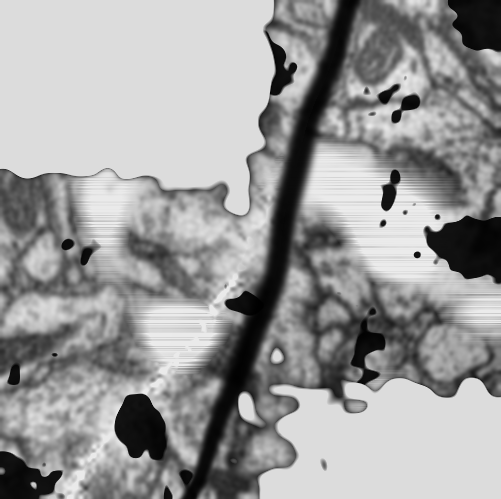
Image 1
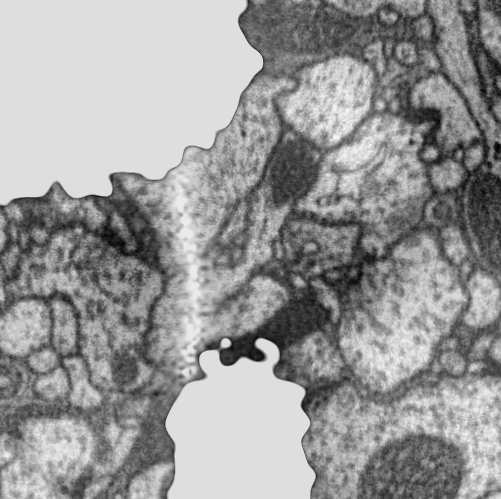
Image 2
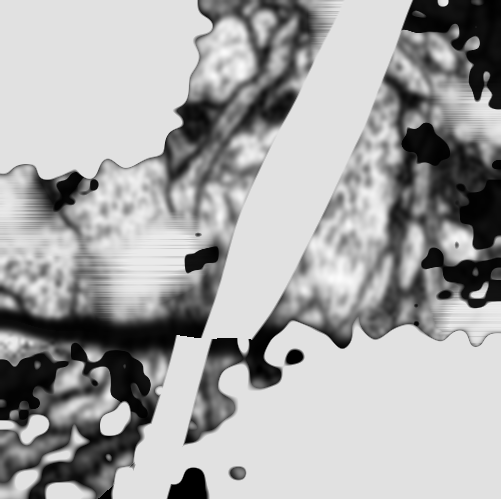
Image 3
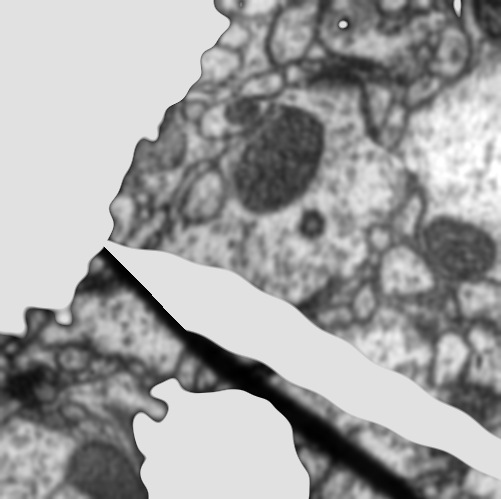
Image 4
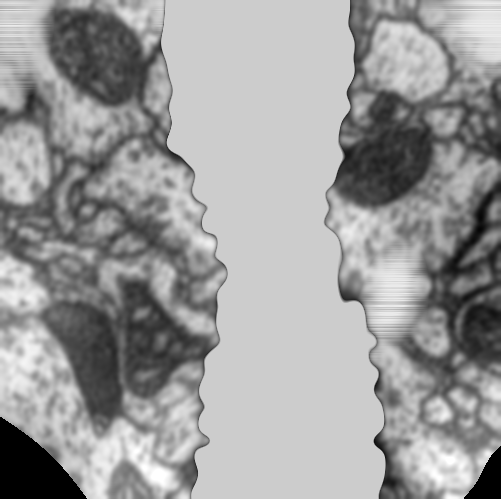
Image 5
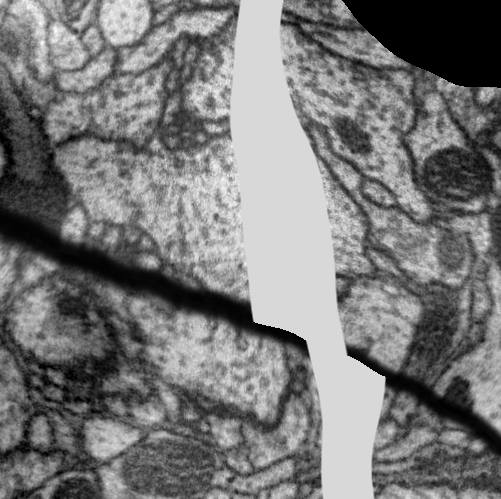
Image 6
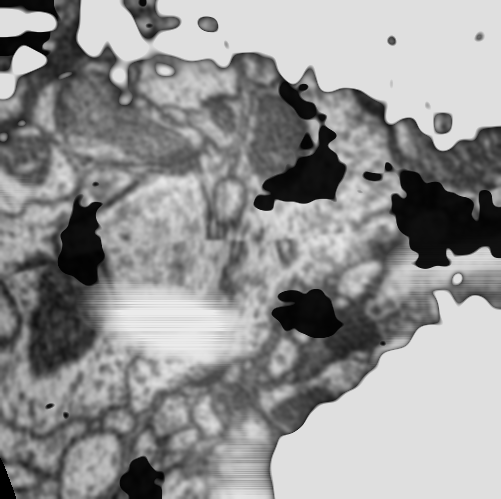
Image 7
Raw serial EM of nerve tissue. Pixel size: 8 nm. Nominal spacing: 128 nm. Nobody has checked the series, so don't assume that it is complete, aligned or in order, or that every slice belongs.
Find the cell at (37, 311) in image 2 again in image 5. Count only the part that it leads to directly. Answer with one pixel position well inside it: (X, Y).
(22, 166)

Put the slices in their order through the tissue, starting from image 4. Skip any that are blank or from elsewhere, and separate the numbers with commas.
4, 5, 7, 1, 3, 6, 2

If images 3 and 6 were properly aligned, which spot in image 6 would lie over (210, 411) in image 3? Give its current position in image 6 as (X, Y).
(36, 135)

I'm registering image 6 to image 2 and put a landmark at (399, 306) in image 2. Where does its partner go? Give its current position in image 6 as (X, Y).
(81, 352)

